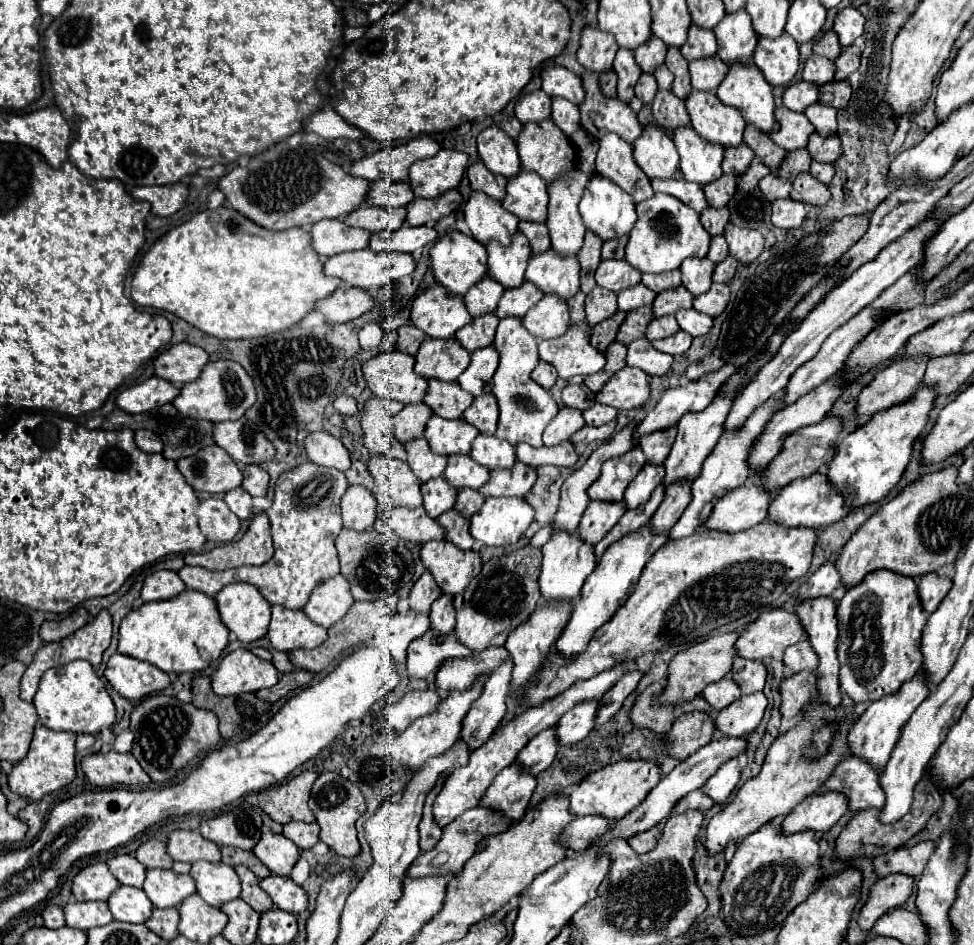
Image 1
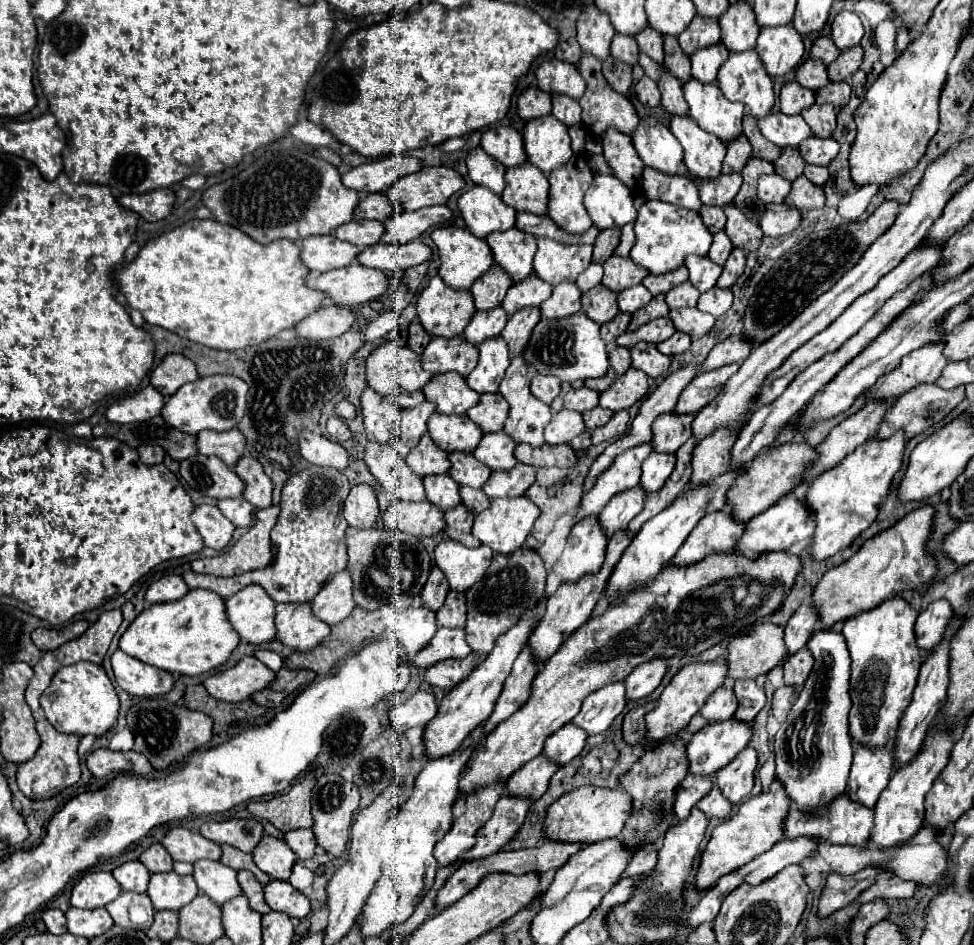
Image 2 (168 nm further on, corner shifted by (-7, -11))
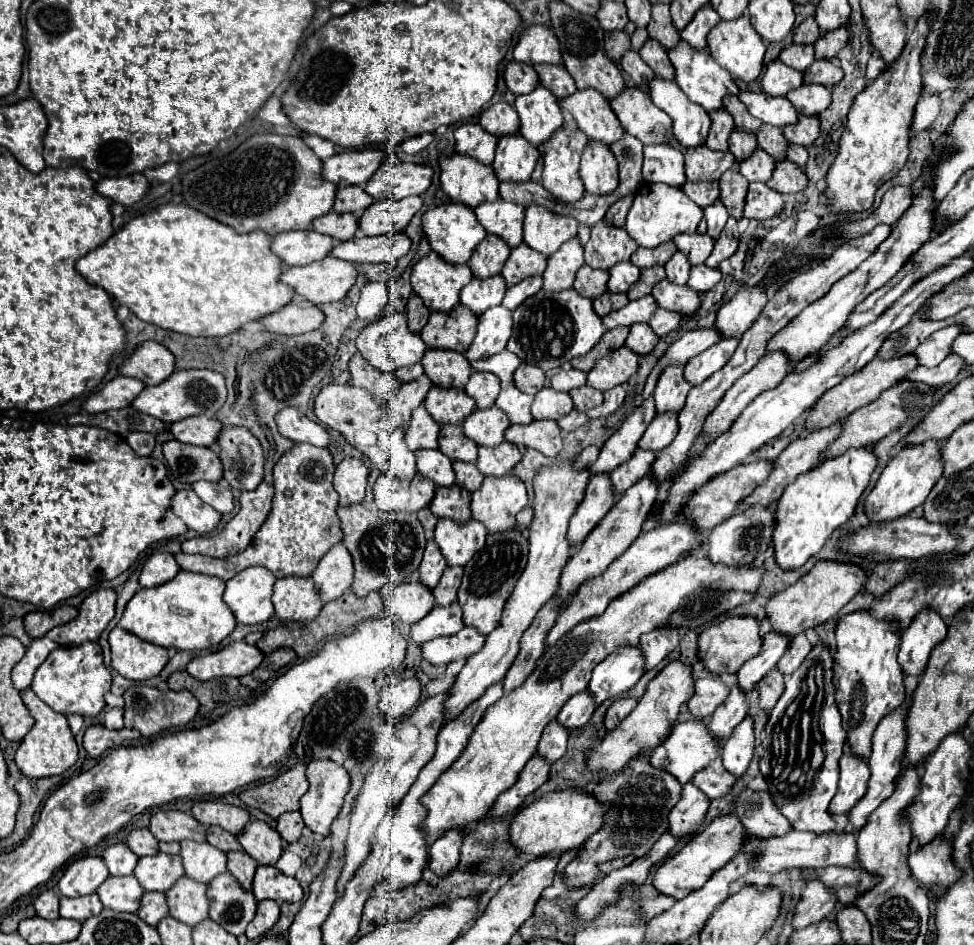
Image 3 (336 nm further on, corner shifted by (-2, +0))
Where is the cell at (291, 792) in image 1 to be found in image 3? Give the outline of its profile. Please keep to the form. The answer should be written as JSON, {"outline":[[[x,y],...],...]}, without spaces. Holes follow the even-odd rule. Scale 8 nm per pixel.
{"outline":[[[296,764],[282,776],[274,778],[272,782],[266,782],[262,786],[246,788],[238,794],[238,798],[252,808],[258,808],[266,812],[272,818],[278,818],[284,812],[300,810],[300,798],[308,790],[306,780],[306,766]]]}

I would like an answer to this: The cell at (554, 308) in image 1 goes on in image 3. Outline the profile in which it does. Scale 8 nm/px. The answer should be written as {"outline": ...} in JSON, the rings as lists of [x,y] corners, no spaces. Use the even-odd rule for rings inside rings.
{"outline":[[[570,240],[570,244],[562,244],[562,248],[550,256],[548,268],[544,272],[544,284],[542,290],[546,292],[562,292],[570,290],[576,278],[578,268],[584,264],[584,250],[576,240]]]}

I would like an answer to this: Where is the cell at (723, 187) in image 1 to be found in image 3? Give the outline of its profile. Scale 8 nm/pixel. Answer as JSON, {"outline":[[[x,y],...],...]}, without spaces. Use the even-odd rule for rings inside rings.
{"outline":[[[706,146],[686,152],[686,176],[692,182],[718,182],[732,166],[734,156],[730,152],[714,152]]]}

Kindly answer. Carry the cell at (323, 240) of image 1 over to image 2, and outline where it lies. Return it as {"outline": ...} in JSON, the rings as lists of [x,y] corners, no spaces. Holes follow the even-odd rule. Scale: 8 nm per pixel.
{"outline":[[[333,235],[307,237],[299,241],[301,261],[309,271],[331,271],[345,267],[355,261],[359,249],[351,247],[351,243],[343,243]]]}

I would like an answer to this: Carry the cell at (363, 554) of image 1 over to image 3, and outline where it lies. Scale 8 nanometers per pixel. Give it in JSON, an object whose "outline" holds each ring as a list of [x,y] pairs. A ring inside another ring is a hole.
{"outline":[[[354,504],[354,508],[338,508],[338,518],[344,532],[342,544],[354,558],[356,572],[352,592],[356,596],[368,596],[374,590],[382,590],[392,580],[404,582],[418,570],[426,540],[424,528],[414,514],[368,510],[362,504]]]}

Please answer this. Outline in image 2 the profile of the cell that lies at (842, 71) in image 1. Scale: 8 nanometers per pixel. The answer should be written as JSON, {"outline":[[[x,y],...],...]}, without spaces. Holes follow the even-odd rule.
{"outline":[[[851,47],[851,51],[841,51],[839,59],[835,59],[835,63],[827,65],[827,73],[829,79],[835,81],[849,81],[855,71],[859,69],[863,61],[863,49],[861,47]]]}

